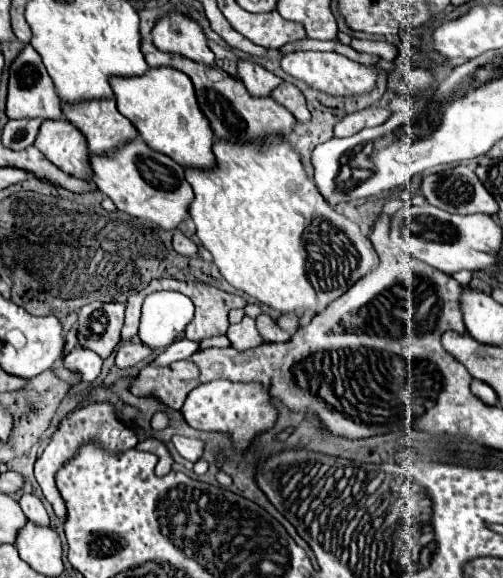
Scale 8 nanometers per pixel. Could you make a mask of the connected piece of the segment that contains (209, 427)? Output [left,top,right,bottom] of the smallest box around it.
[181,380,277,448]

